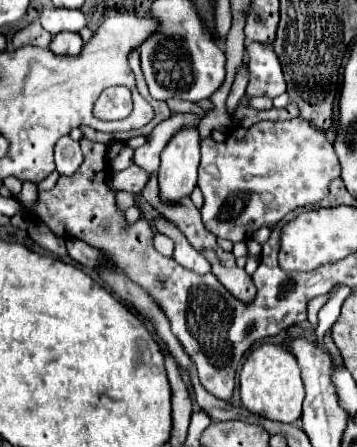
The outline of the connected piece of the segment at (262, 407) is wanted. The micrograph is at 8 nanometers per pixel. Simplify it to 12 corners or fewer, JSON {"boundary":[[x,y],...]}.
{"boundary":[[252,349],[240,399],[280,423],[302,415],[304,383],[294,355]]}

